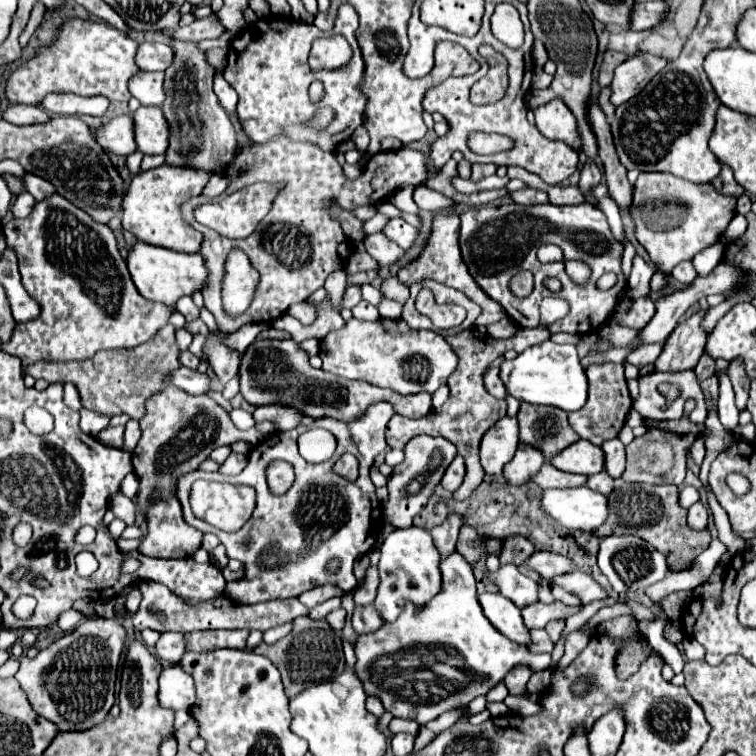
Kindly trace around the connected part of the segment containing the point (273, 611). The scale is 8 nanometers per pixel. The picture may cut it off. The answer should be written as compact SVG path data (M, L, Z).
M142 581L138 583L138 589L142 593L142 603L136 613L125 611L124 608L114 605L114 612L122 611L125 619L130 619L138 631L142 629L154 629L154 631L180 631L180 633L192 633L192 631L206 631L206 629L258 629L266 631L270 627L290 623L300 615L308 615L308 609L298 599L276 599L256 605L240 605L234 607L234 603L228 597L218 597L210 603L200 603L198 607L190 607L184 599L178 599L166 585Z

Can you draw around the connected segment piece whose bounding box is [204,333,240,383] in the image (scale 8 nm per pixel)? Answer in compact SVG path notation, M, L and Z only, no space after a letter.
M214 333L206 339L204 353L208 355L208 363L222 383L228 383L238 373L238 367L240 367L238 353L224 347Z

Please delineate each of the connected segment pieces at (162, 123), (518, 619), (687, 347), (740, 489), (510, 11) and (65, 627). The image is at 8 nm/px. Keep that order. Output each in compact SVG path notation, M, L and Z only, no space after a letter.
M140 107L134 117L134 133L138 151L144 155L162 155L168 149L170 125L160 107Z
M484 593L478 597L480 605L484 609L484 615L488 617L488 621L508 639L520 643L520 645L530 645L530 629L524 625L520 609L506 599L500 593Z
M698 311L690 319L678 323L678 327L666 339L666 347L656 359L654 371L678 373L696 367L706 343L706 335L700 329L700 321L704 315L706 311Z
M730 473L730 475L726 477L726 481L728 481L728 487L730 487L736 495L744 495L744 493L750 491L750 481L748 481L744 475Z
M500 3L490 19L492 35L502 41L506 47L518 49L524 43L524 27L520 15L514 15L514 7L510 3Z
M70 609L70 611L64 611L64 613L58 617L56 625L66 633L66 631L72 631L80 619L82 619L82 615L78 615L78 611Z

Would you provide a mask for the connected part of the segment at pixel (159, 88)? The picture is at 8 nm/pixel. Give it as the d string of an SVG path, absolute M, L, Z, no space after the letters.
M138 71L138 75L134 75L134 79L130 79L130 93L142 105L162 105L166 99L164 73Z

